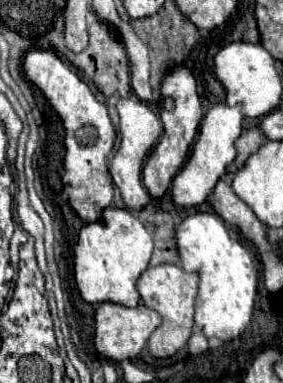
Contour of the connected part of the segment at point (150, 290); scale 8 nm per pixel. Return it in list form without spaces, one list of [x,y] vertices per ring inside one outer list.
[[[159,264],[149,266],[137,280],[137,290],[141,300],[147,308],[153,308],[161,314],[161,326],[149,336],[147,348],[155,358],[169,358],[177,350],[181,350],[191,332],[193,332],[193,310],[195,310],[195,296],[197,296],[199,276],[195,272],[185,272],[175,264]]]

